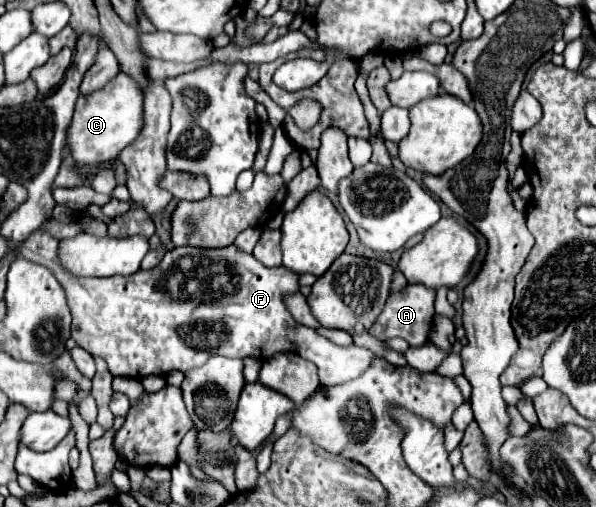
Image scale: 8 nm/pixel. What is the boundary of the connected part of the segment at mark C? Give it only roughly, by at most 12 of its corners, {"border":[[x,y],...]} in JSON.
{"border":[[126,73],[76,101],[68,149],[116,159],[142,129],[144,93]]}

